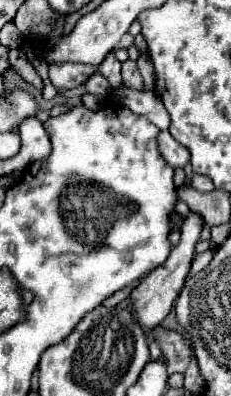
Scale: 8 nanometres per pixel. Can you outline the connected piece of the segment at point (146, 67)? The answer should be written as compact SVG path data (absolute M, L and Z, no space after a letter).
M141 55L141 57L137 59L137 65L139 65L139 73L141 73L143 79L145 79L147 91L149 91L149 89L155 89L155 73L153 73L153 63L151 63L149 55Z

